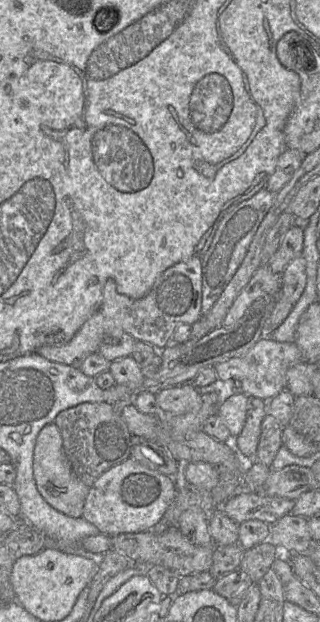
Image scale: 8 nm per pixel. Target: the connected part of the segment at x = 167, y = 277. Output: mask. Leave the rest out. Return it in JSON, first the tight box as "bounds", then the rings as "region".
{"bounds":[36,257,202,367],"region":[[[191,257],[167,268],[157,279],[151,291],[140,299],[133,299],[117,292],[113,280],[107,280],[103,287],[103,301],[100,308],[82,325],[74,337],[64,345],[45,345],[36,350],[36,353],[49,361],[77,367],[90,355],[98,353],[104,339],[109,343],[117,344],[123,334],[131,335],[136,341],[146,342],[157,350],[164,349],[171,343],[172,335],[179,324],[193,325],[202,317],[202,277],[201,258]]]}

